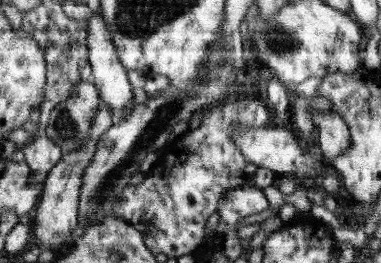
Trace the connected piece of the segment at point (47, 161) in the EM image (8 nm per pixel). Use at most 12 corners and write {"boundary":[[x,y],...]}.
{"boundary":[[44,132],[21,150],[28,181],[44,181],[62,159]]}

